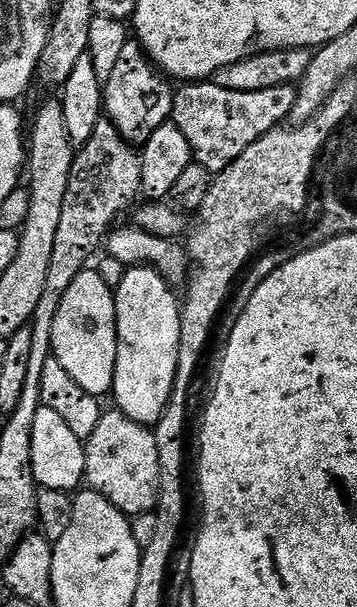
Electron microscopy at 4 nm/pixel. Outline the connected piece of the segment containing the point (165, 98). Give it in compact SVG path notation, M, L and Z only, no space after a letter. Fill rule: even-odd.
M131 38L123 46L123 55L111 73L111 78L103 85L105 103L104 115L123 134L127 143L143 146L159 126L170 123L173 115L174 85L156 64L150 60L141 41ZM170 84L170 85L169 85Z

